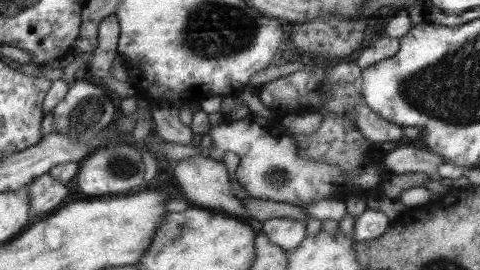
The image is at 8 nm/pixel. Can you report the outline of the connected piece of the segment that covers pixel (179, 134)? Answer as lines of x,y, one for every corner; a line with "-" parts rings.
159,106
155,108
155,134
159,135
165,142
176,142
179,145
191,145
193,130
179,120
180,107

